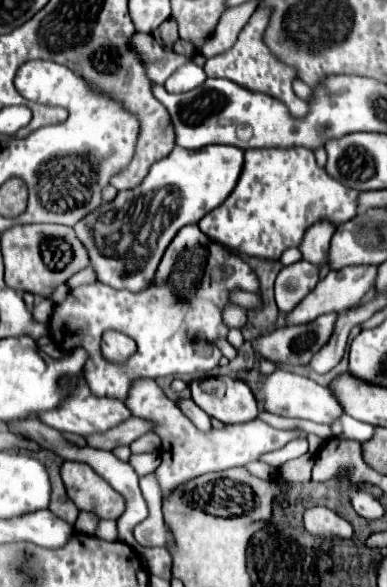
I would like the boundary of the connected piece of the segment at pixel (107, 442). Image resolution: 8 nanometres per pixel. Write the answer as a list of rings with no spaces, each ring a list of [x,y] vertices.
[[[130,416],[126,422],[122,422],[120,426],[104,432],[104,434],[94,434],[88,436],[86,442],[92,448],[100,448],[100,450],[114,450],[116,446],[128,446],[132,440],[140,438],[146,432],[154,430],[154,422],[144,420],[144,418],[136,418]]]

